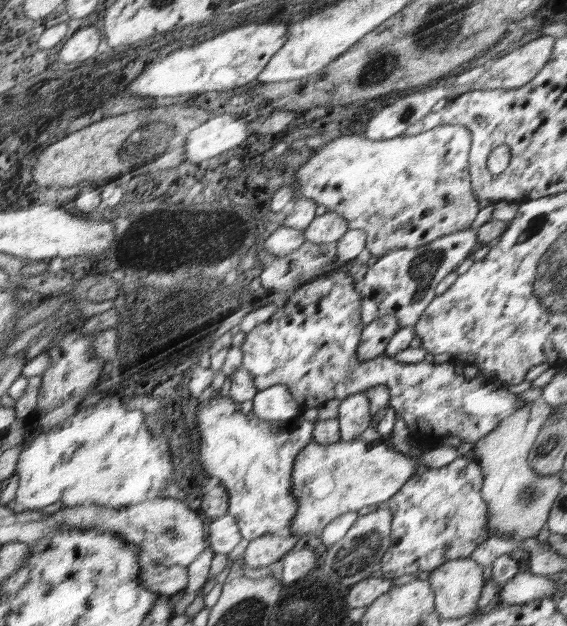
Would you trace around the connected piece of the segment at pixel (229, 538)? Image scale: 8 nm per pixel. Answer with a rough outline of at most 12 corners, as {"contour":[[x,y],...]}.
{"contour":[[229,514],[207,522],[207,545],[228,554],[242,539]]}

